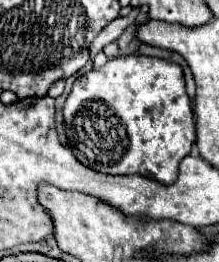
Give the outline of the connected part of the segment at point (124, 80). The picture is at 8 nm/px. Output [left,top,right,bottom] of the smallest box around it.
[63,57,195,185]

